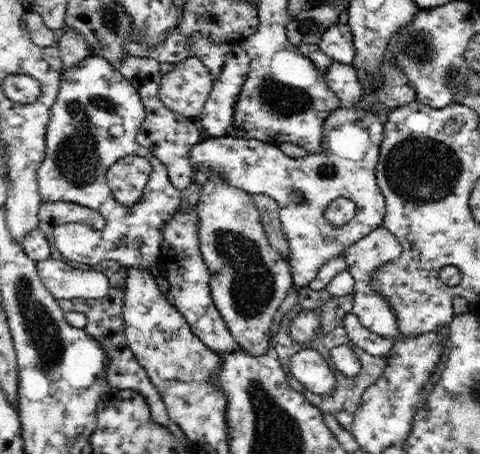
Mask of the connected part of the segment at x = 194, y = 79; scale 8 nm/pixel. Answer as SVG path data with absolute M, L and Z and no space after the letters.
M188 56L163 76L163 103L175 113L198 118L214 80L200 59Z

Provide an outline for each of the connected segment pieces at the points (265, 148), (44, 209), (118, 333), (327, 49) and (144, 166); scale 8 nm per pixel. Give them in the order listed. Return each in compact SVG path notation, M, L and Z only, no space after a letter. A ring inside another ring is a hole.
M358 106L338 107L323 122L322 150L314 154L306 154L302 158L290 158L277 145L271 145L253 138L240 138L228 134L210 137L199 142L190 150L190 160L197 169L210 169L210 174L224 177L230 185L238 187L248 194L266 194L279 204L281 227L289 244L289 264L293 276L293 284L306 287L317 277L319 270L332 257L346 252L347 248L358 239L364 238L371 230L383 226L385 215L385 198L376 180L376 166L379 148L383 140L384 125L378 115ZM301 192L303 200L298 203L295 195ZM336 198L349 198L357 208L354 218L344 226L332 226L325 219L326 207Z
M41 202L39 208L39 227L44 231L48 242L52 244L53 230L64 223L79 222L95 229L105 225L102 213L79 205L77 202Z
M102 260L97 265L93 265L93 269L104 273L109 280L108 295L102 299L72 299L73 311L82 312L87 317L85 332L90 334L93 339L98 339L102 343L102 347L107 355L107 381L112 389L134 389L138 393L146 397L148 407L150 407L150 417L154 422L166 427L171 418L168 414L166 403L162 400L156 386L152 384L147 371L138 363L135 355L131 352L125 338L124 318L122 310L124 308L124 295L126 290L127 270L128 267L122 265L121 262L114 260Z
M339 21L332 23L322 34L319 47L323 53L336 62L353 64L355 46L353 34L348 23L340 24Z
M138 155L119 158L107 172L108 184L116 201L126 207L134 207L141 199L152 171L147 158Z

